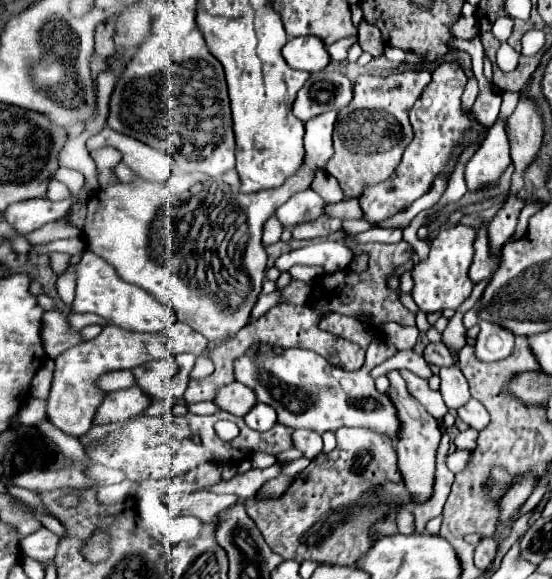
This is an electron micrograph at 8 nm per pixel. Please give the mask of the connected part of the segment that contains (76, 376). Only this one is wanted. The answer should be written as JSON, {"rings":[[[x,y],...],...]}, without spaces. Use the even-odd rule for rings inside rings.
{"rings":[[[175,322],[171,328],[155,334],[139,334],[129,332],[119,326],[105,326],[103,332],[87,342],[81,342],[63,354],[55,358],[55,378],[51,384],[49,404],[47,404],[47,418],[65,434],[71,436],[83,436],[93,426],[93,416],[97,406],[103,402],[105,392],[101,392],[95,386],[95,380],[111,370],[131,370],[143,362],[165,358],[167,354],[181,354],[191,352],[195,356],[201,356],[207,348],[207,338],[195,332],[191,326],[183,322]]]}

